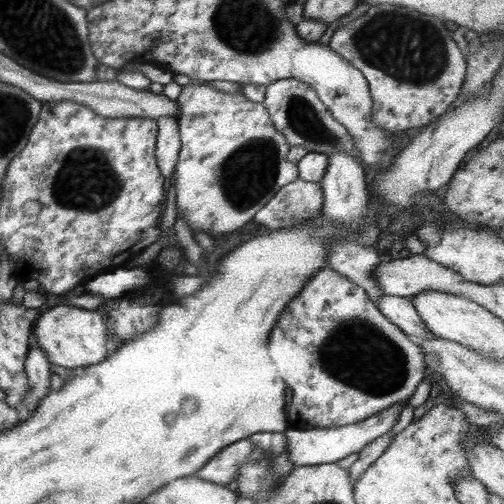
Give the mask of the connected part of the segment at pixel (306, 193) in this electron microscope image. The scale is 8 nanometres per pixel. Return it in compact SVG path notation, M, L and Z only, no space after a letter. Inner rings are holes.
M296 179L286 184L254 215L254 222L278 230L304 223L322 213L321 183Z

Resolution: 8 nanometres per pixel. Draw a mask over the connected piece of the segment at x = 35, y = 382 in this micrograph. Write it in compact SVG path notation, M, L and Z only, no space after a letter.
M33 340L25 360L25 374L28 378L30 392L24 400L23 411L25 416L35 412L37 403L48 395L50 391L50 366L48 356L36 346Z

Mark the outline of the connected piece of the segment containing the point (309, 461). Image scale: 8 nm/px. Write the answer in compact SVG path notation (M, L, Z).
M407 402L402 405L389 407L388 410L380 412L371 418L358 421L354 424L332 428L311 428L310 430L298 430L288 427L283 432L286 438L285 453L292 466L310 466L326 463L336 463L353 452L359 453L370 441L390 431L398 421L399 413Z

